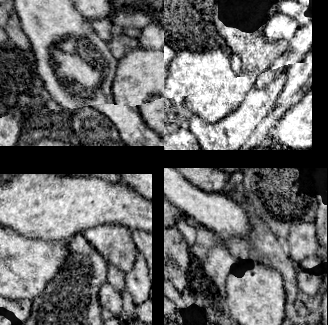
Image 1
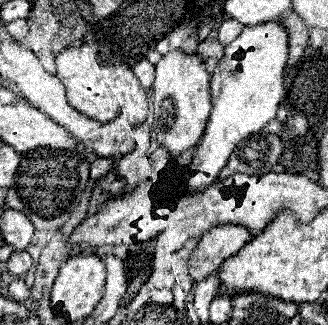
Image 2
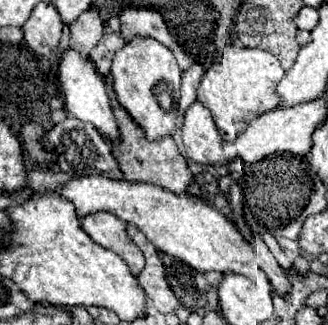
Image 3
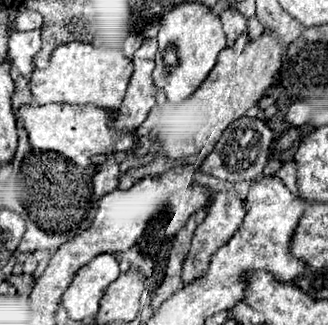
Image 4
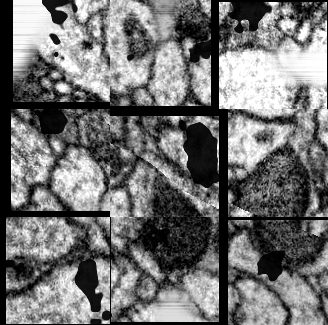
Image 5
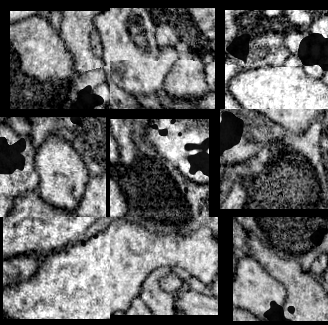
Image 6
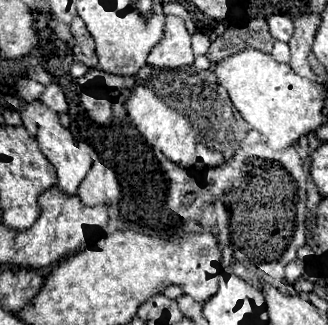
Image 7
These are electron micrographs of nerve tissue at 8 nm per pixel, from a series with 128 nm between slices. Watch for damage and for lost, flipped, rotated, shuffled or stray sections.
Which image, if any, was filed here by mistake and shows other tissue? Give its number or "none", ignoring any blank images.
none

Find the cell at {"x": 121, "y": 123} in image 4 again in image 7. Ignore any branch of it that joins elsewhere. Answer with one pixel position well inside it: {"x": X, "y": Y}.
{"x": 173, "y": 52}

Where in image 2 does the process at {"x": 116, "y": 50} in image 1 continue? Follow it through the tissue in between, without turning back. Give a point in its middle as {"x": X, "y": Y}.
{"x": 210, "y": 52}

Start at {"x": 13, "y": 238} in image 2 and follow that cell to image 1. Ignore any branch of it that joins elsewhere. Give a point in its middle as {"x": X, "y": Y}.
{"x": 302, "y": 241}

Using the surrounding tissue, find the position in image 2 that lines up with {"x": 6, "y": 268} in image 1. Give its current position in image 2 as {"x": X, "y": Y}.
{"x": 321, "y": 268}

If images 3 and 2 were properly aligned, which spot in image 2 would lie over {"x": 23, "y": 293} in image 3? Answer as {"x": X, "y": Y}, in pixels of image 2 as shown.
{"x": 309, "y": 294}

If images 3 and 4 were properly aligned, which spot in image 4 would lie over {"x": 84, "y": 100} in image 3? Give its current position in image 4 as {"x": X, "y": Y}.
{"x": 239, "y": 101}

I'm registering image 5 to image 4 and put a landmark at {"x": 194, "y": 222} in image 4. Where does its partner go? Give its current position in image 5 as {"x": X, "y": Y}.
{"x": 143, "y": 218}

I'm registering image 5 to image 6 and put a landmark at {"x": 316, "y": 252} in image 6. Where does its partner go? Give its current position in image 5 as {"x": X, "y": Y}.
{"x": 316, "y": 267}

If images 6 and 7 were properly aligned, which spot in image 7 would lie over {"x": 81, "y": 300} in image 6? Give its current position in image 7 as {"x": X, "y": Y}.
{"x": 77, "y": 313}

